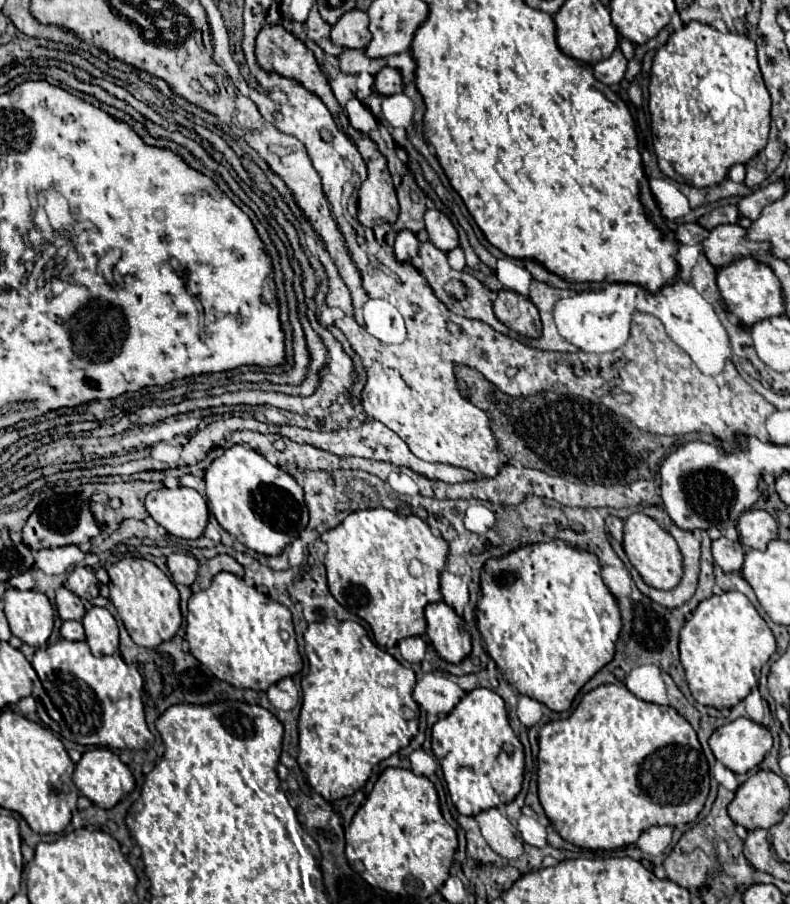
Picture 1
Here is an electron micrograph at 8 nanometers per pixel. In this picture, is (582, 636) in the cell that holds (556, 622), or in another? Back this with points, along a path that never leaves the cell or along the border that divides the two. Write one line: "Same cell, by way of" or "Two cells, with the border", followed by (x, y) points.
Same cell, by way of (575, 633)

